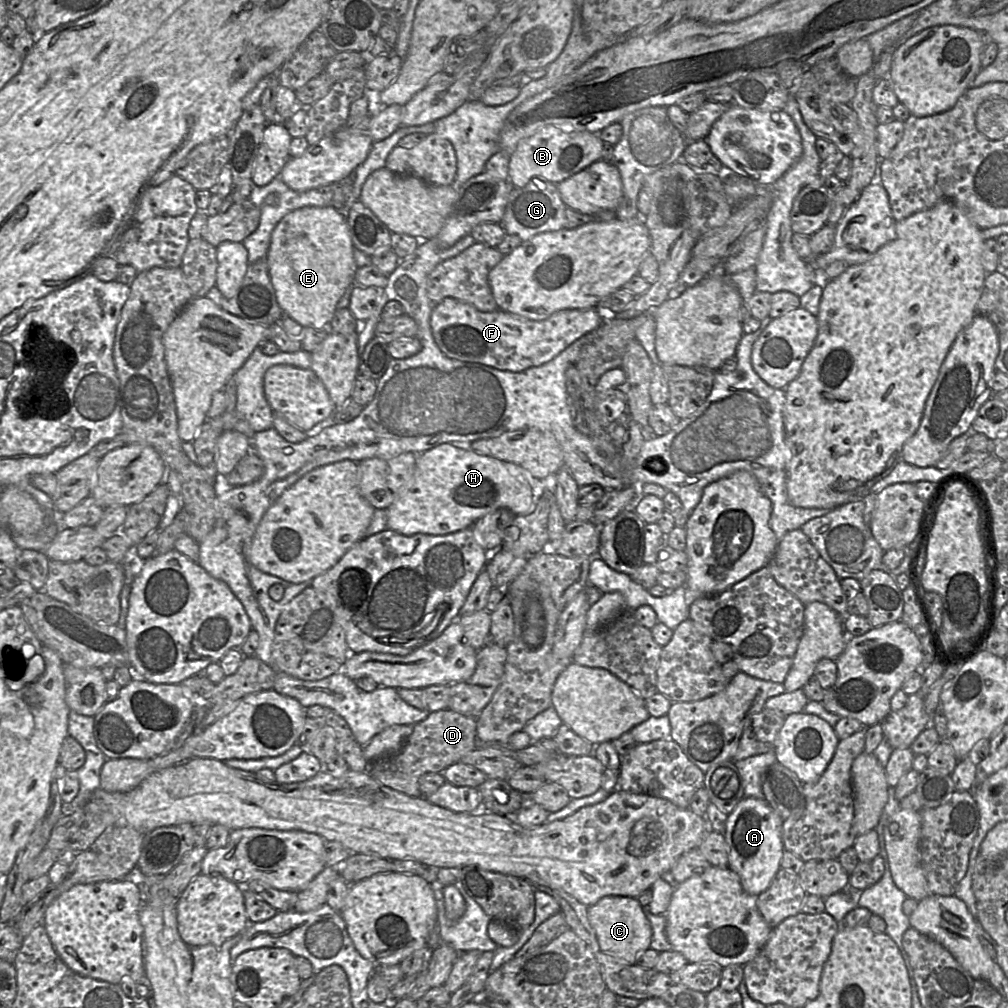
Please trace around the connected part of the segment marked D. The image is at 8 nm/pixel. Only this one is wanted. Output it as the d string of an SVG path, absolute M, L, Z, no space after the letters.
M448 708L430 712L424 720L413 725L412 733L398 752L371 762L367 772L389 788L409 796L420 797L423 795L418 784L419 778L429 772L442 773L448 766L459 762L464 755L477 749L477 739L476 717L465 716Z

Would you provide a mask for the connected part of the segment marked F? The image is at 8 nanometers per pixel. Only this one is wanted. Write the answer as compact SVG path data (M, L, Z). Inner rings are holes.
M453 298L434 304L430 318L433 338L444 355L510 372L546 364L576 340L596 330L602 322L596 307L563 309L545 320L534 321L502 310L481 312Z

